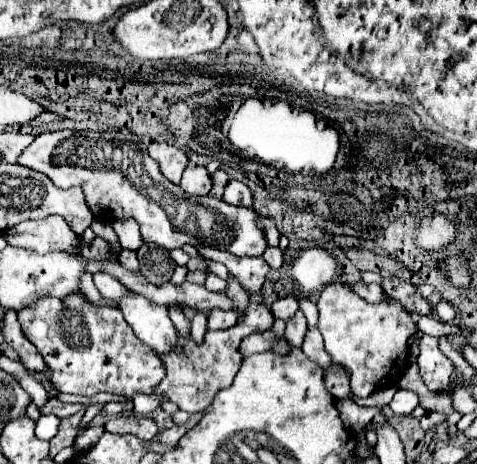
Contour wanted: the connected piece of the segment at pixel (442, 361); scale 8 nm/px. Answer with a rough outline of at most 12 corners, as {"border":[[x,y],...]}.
{"border":[[423,335],[417,365],[431,391],[449,385],[453,363]]}

